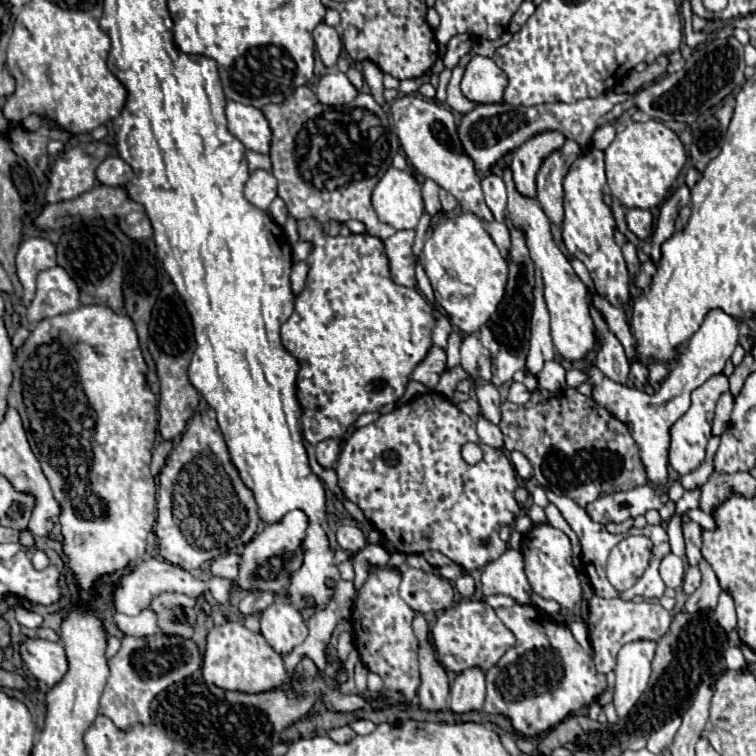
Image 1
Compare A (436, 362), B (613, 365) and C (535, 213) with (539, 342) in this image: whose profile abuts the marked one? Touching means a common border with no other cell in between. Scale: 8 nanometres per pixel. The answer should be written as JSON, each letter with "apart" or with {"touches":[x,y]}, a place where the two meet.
{"A":"apart","B":"apart","C":{"touches":[549,315]}}

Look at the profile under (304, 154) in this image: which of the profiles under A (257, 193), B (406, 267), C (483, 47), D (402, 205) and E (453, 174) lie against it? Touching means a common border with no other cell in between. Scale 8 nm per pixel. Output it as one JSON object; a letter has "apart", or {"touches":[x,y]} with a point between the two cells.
{"A":{"touches":[276,181]},"B":{"touches":[390,236]},"C":"apart","D":{"touches":[373,205]},"E":{"touches":[395,131]}}

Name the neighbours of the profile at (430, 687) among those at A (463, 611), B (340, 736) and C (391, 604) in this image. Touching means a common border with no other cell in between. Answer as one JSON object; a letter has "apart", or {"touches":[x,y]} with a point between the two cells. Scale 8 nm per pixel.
{"A":{"touches":[434,649]},"B":"apart","C":{"touches":[416,653]}}

